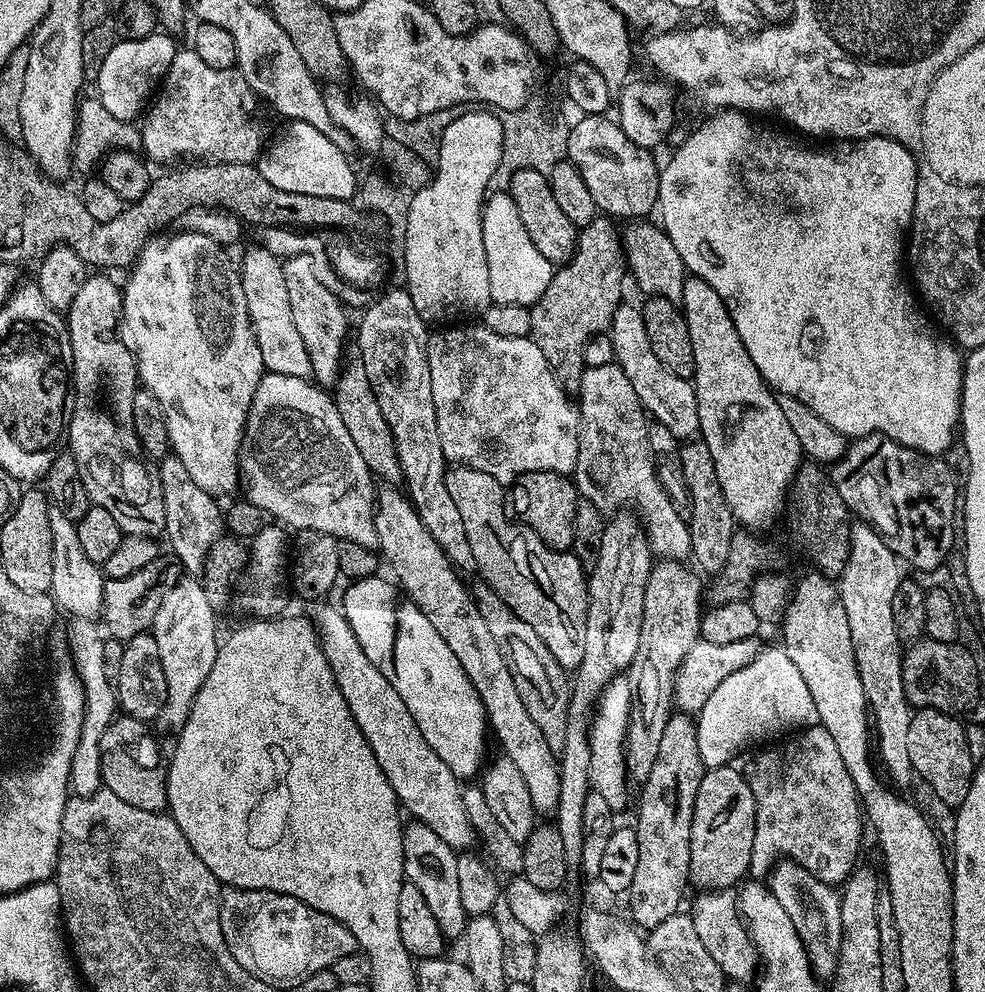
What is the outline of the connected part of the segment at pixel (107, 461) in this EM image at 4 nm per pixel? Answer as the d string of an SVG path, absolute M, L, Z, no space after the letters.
M92 274L87 280L82 282L82 290L78 290L78 294L74 298L74 302L68 307L66 313L66 323L68 326L68 337L70 338L70 346L72 347L72 417L70 418L70 426L68 427L68 443L67 447L74 454L74 462L78 462L78 474L82 474L82 486L86 486L86 494L89 501L93 505L110 510L110 514L114 514L114 522L118 522L121 533L124 536L150 536L159 537L164 531L164 523L166 522L166 510L162 502L162 486L160 485L160 477L155 471L148 469L149 461L137 455L136 451L140 447L136 431L134 430L134 394L138 387L138 377L136 374L136 357L126 345L124 339L120 336L118 327L118 319L122 314L122 288L118 283L115 284L108 274Z

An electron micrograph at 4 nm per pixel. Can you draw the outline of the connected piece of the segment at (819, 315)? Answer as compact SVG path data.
M717 111L681 142L680 149L665 164L663 161L656 199L660 227L670 242L674 242L674 250L682 254L685 269L691 275L702 278L702 282L710 282L718 298L726 302L726 310L730 310L730 318L738 330L738 338L742 338L742 346L746 346L754 366L758 366L762 378L773 391L798 398L846 438L881 435L928 455L943 455L958 430L964 358L953 343L938 344L935 332L925 326L923 316L916 309L918 300L909 281L906 276L904 281L900 273L900 255L903 257L906 252L906 233L912 223L914 210L915 158L908 148L889 136L867 136L865 140L844 142L839 146L828 146L832 148L825 152L815 152L812 148L795 144L790 137L780 132L759 128L748 120L751 119L746 112Z

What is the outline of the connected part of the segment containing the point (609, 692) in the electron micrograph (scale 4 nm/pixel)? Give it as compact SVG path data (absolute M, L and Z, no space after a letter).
M617 678L600 693L590 720L588 741L590 742L590 774L588 783L591 791L606 801L614 814L628 804L628 767L624 764L624 733L628 730L629 713L632 711L632 688L627 679Z

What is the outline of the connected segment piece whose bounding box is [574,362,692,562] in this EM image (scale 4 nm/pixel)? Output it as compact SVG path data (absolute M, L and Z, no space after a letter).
M613 362L581 371L578 407L580 433L574 473L577 493L601 514L631 510L648 535L648 544L657 557L687 561L692 555L688 521L674 510L656 477L648 445L650 420L638 402L638 394L634 394L634 386L630 386L630 378L622 374L619 364Z

